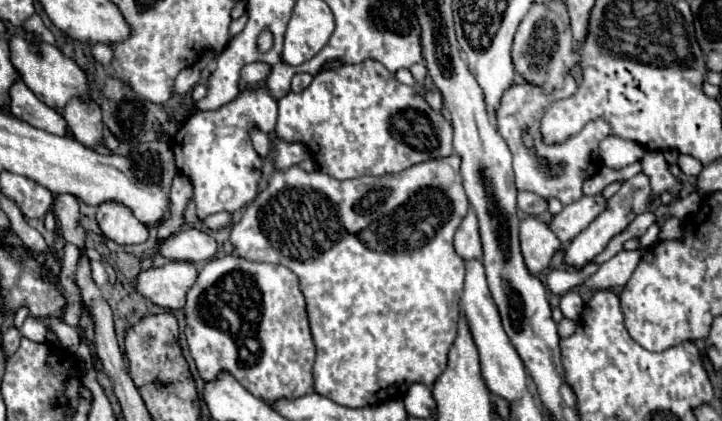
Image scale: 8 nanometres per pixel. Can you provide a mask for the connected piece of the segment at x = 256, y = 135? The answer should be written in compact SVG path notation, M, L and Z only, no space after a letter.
M252 128L250 130L250 140L254 144L254 150L260 154L260 158L266 158L268 156L268 150L270 150L270 138L262 130Z

